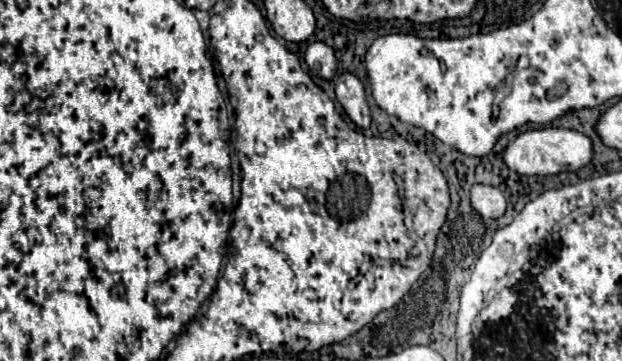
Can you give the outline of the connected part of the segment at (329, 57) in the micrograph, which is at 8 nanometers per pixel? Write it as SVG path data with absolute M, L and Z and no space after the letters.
M325 42L309 44L309 48L305 52L305 62L307 62L311 74L315 74L323 80L331 80L337 72L337 58L333 54L333 48L327 46Z

